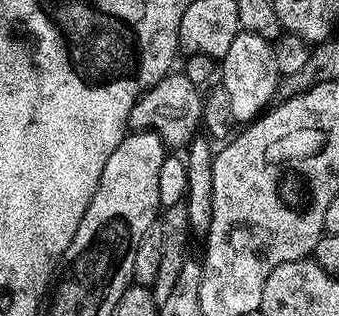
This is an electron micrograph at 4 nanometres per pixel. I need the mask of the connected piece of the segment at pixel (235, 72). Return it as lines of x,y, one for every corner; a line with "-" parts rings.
245,30
234,37
218,67
219,82
230,97
230,106
240,125
251,123
277,98
281,78
275,46
269,40

